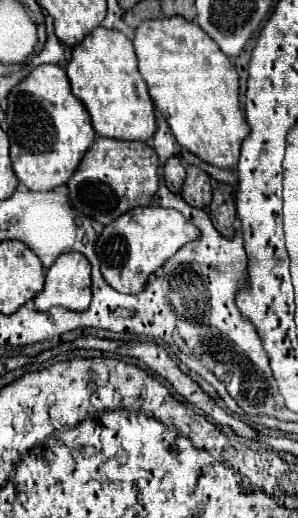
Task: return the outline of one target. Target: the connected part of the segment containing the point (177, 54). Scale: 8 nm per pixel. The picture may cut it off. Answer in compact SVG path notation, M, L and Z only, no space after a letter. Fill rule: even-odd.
M160 17L142 21L134 33L134 49L138 57L138 69L148 85L154 107L168 121L176 143L214 167L236 169L240 145L250 133L250 127L240 109L240 83L232 61L224 57L224 53L220 53L220 47L194 21L184 21L182 17Z

